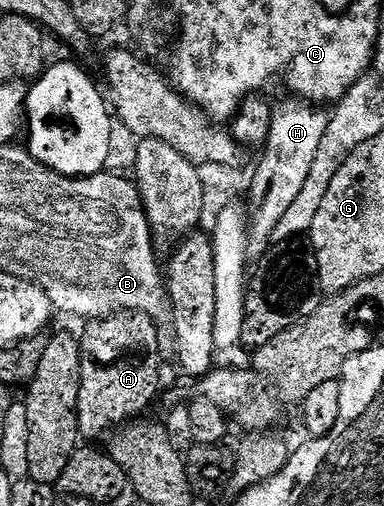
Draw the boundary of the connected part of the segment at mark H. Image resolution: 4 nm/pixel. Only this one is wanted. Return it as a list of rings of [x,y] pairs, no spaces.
[[[306,100],[298,101],[283,102],[274,107],[267,144],[261,150],[263,159],[258,159],[256,176],[249,183],[251,206],[249,205],[247,253],[251,256],[268,253],[274,229],[301,194],[309,178],[309,171],[313,168],[313,156],[317,156],[317,148],[321,148],[321,140],[325,137],[328,111],[325,112],[323,110],[326,109]]]

